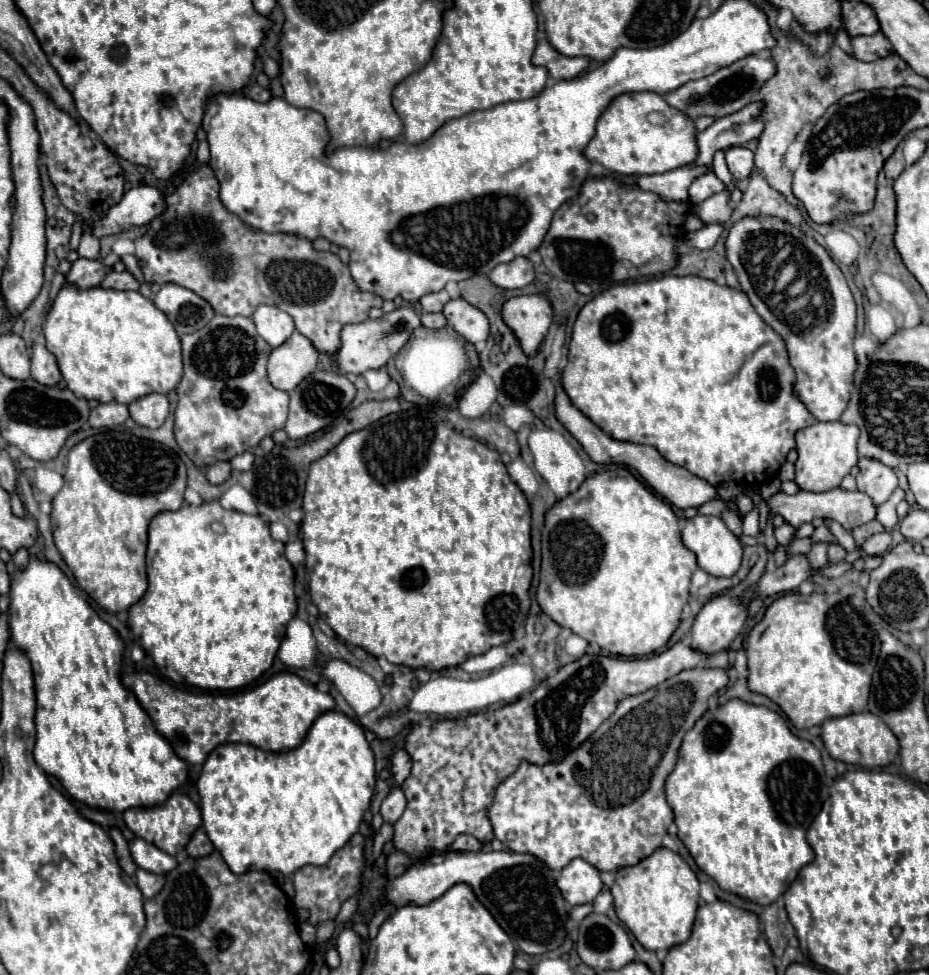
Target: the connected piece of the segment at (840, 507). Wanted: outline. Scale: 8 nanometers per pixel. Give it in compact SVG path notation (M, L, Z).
M834 488L828 492L818 492L818 494L798 492L794 496L778 492L768 500L768 506L770 506L772 514L782 514L784 520L790 522L794 528L798 528L804 522L810 522L812 518L832 518L832 520L840 522L846 530L852 530L852 528L858 528L862 524L876 520L876 512L878 512L878 506L872 502L872 498L868 494L864 494L860 490L850 492L844 488Z

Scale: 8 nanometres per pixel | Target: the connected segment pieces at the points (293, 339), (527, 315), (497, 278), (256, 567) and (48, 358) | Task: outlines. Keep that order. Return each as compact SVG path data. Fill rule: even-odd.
M294 332L282 346L274 348L270 354L268 378L272 386L286 392L294 390L306 376L316 370L318 356L320 354L316 346L300 332Z
M546 294L514 296L502 304L502 320L514 332L526 356L536 356L552 326L554 308Z
M518 256L508 264L498 264L488 276L500 288L524 288L534 280L536 270L528 258Z
M220 498L216 500L202 500L198 506L190 506L183 502L180 510L174 512L160 512L152 518L148 528L148 554L146 554L146 566L148 566L148 590L140 602L136 602L128 610L128 626L134 634L134 640L146 650L146 654L154 660L158 670L170 678L176 684L190 684L204 690L234 690L250 684L258 676L262 676L274 662L276 648L280 646L280 640L284 638L284 628L288 620L296 614L297 600L294 594L294 570L290 562L284 556L284 544L274 540L270 536L268 524L260 516L250 516L234 510L226 510L220 506Z
M36 342L32 346L32 378L44 386L56 386L60 380L62 380L62 374L60 374L60 368L58 368L58 362L56 362L56 356L42 344L42 342Z

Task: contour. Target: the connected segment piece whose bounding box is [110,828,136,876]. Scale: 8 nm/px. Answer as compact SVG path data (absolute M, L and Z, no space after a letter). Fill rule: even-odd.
M112 828L112 830L110 830L110 836L112 836L114 844L116 844L116 858L118 858L120 866L122 866L122 870L124 870L128 876L134 876L136 864L134 864L130 852L128 852L128 842L126 842L126 838L122 836L122 832L120 832L118 828Z

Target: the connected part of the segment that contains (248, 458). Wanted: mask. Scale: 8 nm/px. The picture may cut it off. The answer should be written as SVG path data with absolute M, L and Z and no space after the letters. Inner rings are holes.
M244 452L244 454L236 456L236 458L232 458L230 464L232 464L234 470L250 470L252 464L254 464L254 458L256 458L256 456L254 456L252 452Z

